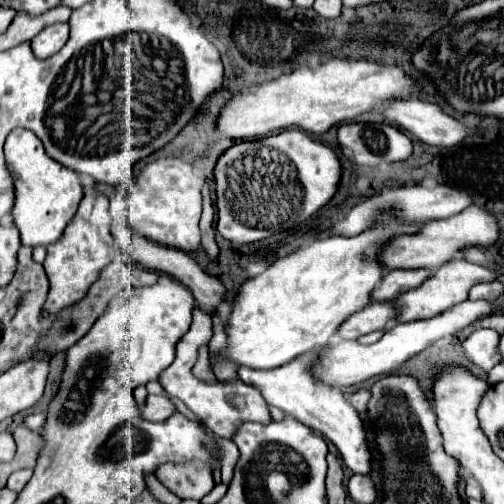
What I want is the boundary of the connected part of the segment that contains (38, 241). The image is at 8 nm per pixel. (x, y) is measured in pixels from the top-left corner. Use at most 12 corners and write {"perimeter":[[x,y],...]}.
{"perimeter":[[12,130],[22,244],[58,242],[84,198],[78,172]]}

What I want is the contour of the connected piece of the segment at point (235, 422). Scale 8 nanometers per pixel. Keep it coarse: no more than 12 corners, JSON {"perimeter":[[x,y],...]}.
{"perimeter":[[210,316],[176,344],[160,374],[212,432],[230,438],[242,422],[270,422],[260,390],[242,380],[204,382],[192,374],[214,332]]}

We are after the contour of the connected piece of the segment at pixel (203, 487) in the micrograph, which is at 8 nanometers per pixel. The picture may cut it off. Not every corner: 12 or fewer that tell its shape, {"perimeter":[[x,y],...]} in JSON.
{"perimeter":[[204,462],[162,464],[154,476],[182,498],[202,500],[212,488]]}

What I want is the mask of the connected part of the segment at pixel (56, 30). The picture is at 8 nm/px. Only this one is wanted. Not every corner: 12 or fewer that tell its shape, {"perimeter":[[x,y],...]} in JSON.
{"perimeter":[[68,22],[46,26],[32,40],[36,58],[68,42]]}

